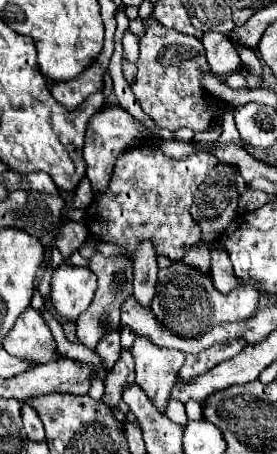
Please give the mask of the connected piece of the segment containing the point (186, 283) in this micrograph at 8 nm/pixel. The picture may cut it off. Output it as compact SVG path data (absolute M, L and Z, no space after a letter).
M173 264L169 268L159 270L157 280L157 294L151 302L151 310L157 316L159 322L169 326L179 336L203 336L213 326L223 322L243 322L257 310L261 300L261 294L253 286L239 286L231 294L221 294L215 290L209 276L185 266L185 264Z

